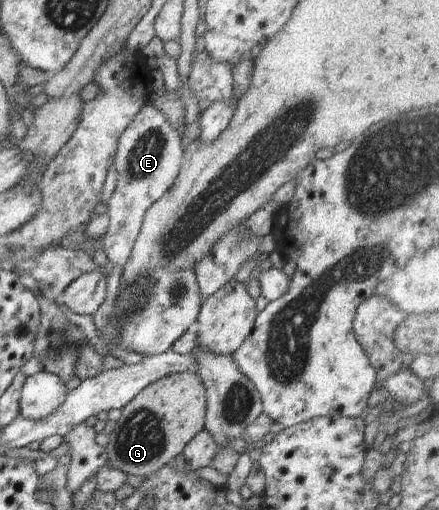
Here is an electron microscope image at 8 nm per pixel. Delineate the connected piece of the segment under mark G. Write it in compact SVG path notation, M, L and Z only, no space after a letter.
M181 372L149 384L122 409L121 417L115 421L116 426L104 447L110 465L126 475L146 477L163 466L180 460L185 446L204 429L206 405L206 389L199 374Z

